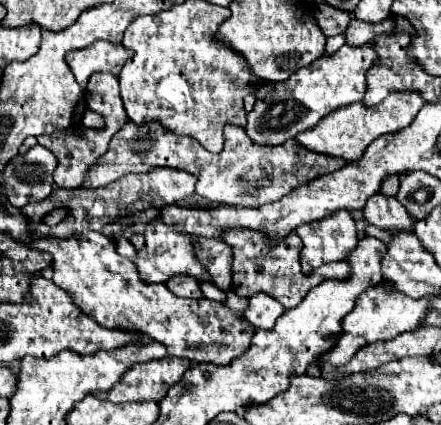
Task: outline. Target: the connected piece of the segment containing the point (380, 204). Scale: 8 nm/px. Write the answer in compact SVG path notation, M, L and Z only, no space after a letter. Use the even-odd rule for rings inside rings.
M376 194L364 206L364 218L382 230L412 230L416 218L410 218L396 198Z

